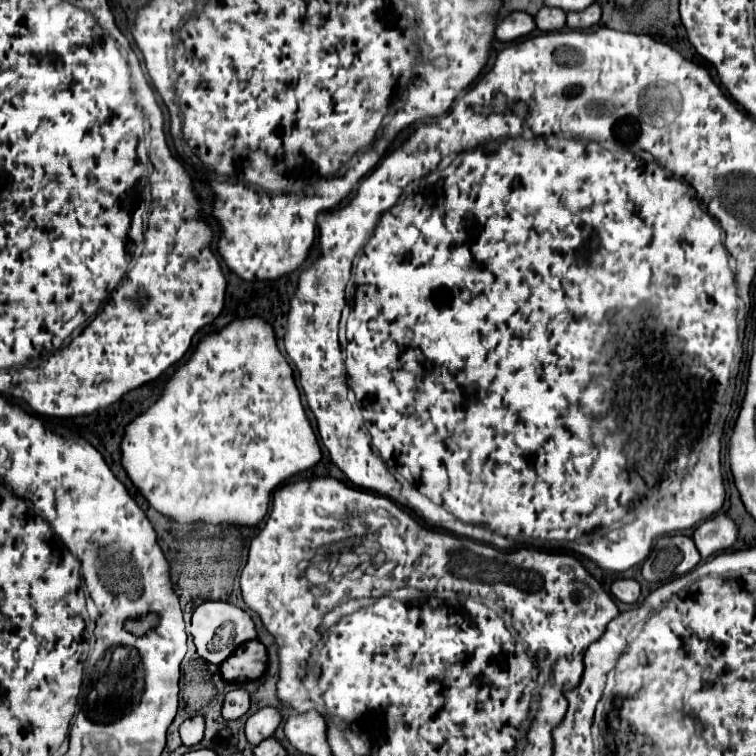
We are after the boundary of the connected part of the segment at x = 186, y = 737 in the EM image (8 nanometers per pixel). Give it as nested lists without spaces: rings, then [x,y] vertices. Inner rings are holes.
[[[202,717],[186,719],[186,721],[180,725],[180,739],[182,739],[182,745],[194,747],[202,737],[204,737],[204,719],[202,719]]]

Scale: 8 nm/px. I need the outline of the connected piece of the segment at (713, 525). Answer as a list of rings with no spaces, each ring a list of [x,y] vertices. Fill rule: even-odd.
[[[718,513],[716,517],[704,521],[694,531],[694,543],[696,543],[696,549],[700,551],[702,559],[708,559],[710,555],[714,555],[718,551],[730,549],[736,543],[736,537],[738,537],[738,527],[724,513]]]

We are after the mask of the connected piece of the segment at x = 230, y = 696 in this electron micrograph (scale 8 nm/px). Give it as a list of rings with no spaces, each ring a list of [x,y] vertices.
[[[234,689],[226,693],[224,705],[222,705],[222,717],[224,719],[238,719],[242,717],[250,707],[250,695],[246,689]]]

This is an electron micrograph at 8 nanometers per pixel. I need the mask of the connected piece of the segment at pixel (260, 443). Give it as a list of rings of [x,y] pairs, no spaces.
[[[260,317],[234,319],[220,333],[206,335],[198,343],[198,349],[194,351],[190,361],[186,365],[182,365],[172,375],[172,379],[166,383],[166,389],[160,395],[160,399],[148,411],[144,411],[140,417],[136,417],[126,427],[126,435],[124,435],[124,441],[122,441],[122,465],[124,465],[126,473],[130,475],[130,479],[134,481],[134,485],[138,485],[142,495],[148,499],[148,503],[156,511],[176,519],[178,523],[206,521],[206,523],[216,523],[216,525],[218,523],[256,525],[268,513],[268,505],[270,505],[274,489],[280,487],[292,475],[296,475],[296,473],[300,473],[304,469],[310,469],[318,461],[320,461],[320,447],[316,443],[316,435],[314,435],[314,431],[310,427],[310,421],[306,419],[306,413],[304,413],[304,407],[302,407],[302,399],[300,399],[300,391],[298,391],[298,387],[294,383],[292,367],[288,365],[288,361],[282,357],[280,349],[276,347],[274,329],[266,321],[262,321]]]

